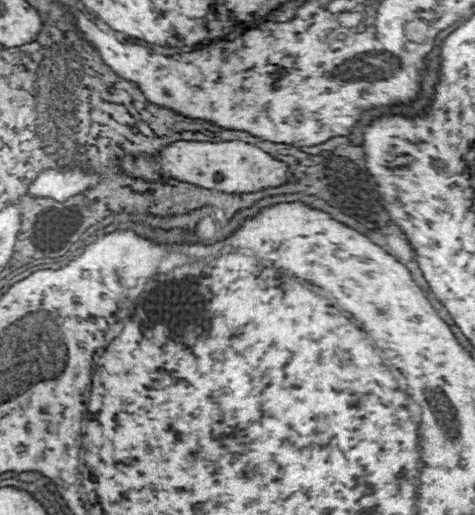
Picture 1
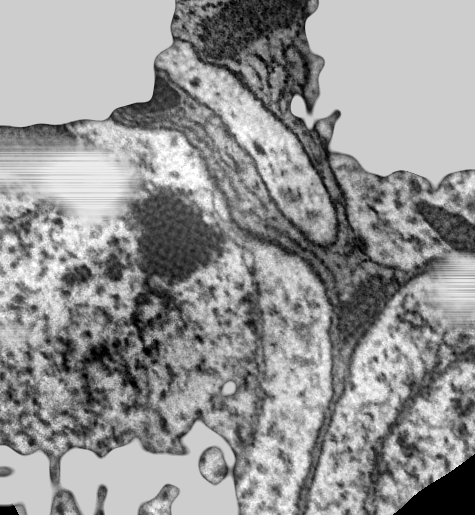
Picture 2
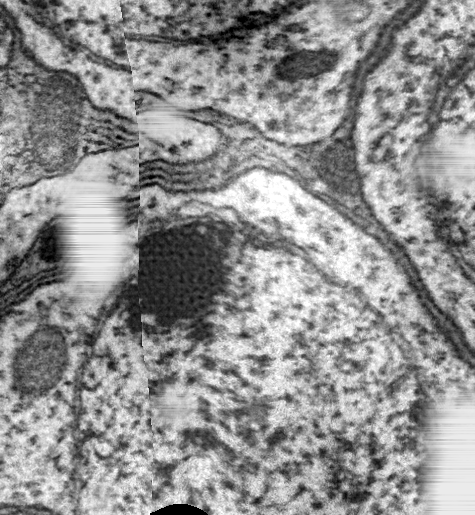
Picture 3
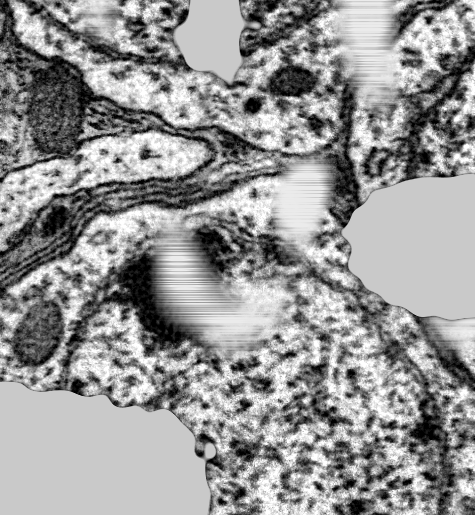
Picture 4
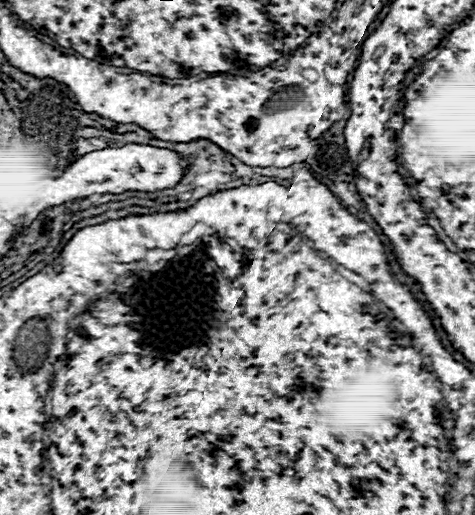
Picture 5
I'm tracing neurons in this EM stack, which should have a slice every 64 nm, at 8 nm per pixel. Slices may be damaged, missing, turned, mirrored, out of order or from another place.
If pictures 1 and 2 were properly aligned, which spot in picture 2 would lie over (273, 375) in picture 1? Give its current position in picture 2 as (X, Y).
(167, 364)

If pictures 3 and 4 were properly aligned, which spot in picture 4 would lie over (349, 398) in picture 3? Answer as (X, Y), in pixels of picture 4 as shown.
(346, 412)

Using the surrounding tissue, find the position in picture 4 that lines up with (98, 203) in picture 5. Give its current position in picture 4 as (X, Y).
(108, 186)

